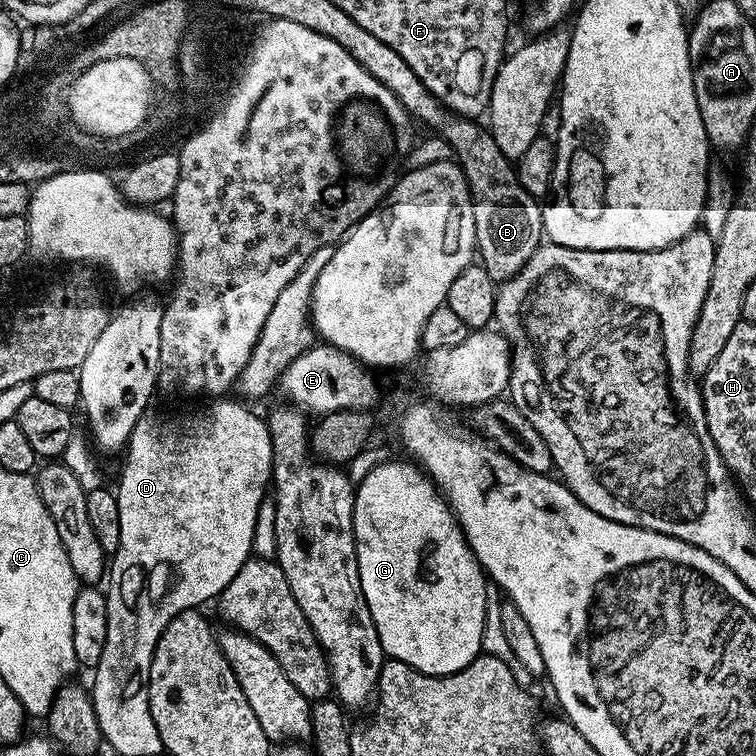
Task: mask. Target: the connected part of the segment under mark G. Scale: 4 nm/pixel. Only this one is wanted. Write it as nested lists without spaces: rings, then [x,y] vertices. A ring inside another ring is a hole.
[[[389,458],[355,485],[358,578],[385,657],[406,662],[406,666],[427,676],[449,676],[481,655],[490,584],[439,488],[415,463],[404,460]]]

